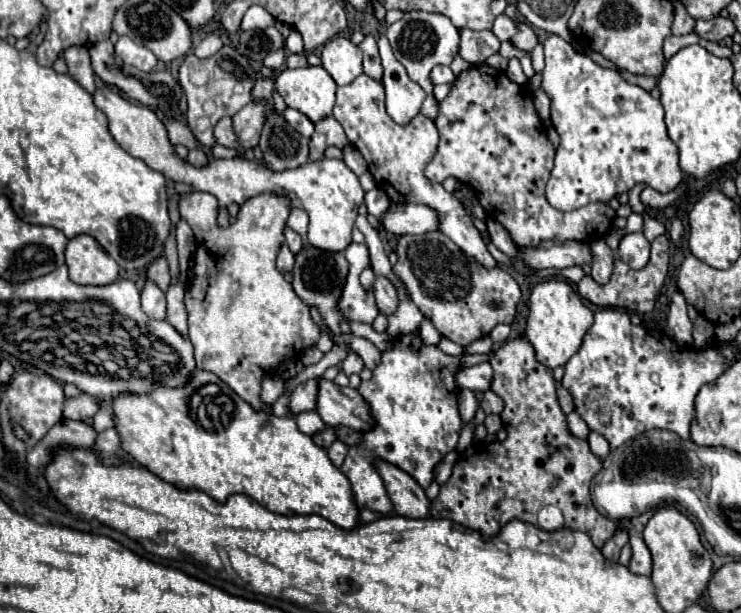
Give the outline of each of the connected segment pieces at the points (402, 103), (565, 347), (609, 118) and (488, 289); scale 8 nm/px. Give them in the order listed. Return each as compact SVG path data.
M383 34L379 36L377 44L379 44L381 62L383 62L383 86L387 92L387 102L385 102L387 112L399 124L409 122L415 114L419 114L427 94L419 84L411 82L403 64L393 56L389 40Z
M565 280L541 282L529 296L529 316L525 322L525 336L535 348L535 356L549 368L563 366L581 346L583 334L593 322L593 312L585 306L581 296Z
M551 34L545 44L545 68L541 88L551 98L551 122L561 136L555 156L555 168L547 182L547 200L557 210L577 210L589 202L609 200L619 192L629 192L635 184L647 184L659 192L673 190L681 180L679 148L665 134L663 106L659 100L635 84L625 82L615 70L601 68L589 56L575 52L561 36Z
M427 232L427 236L401 236L397 242L399 262L393 274L401 280L409 300L425 318L451 342L467 346L487 336L495 324L513 322L517 302L521 298L519 284L499 266L485 270L443 232Z

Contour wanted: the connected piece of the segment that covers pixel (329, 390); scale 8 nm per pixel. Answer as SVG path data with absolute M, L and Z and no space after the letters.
M323 376L317 378L317 414L325 424L347 426L353 430L373 428L373 418L363 396L353 388L337 386Z

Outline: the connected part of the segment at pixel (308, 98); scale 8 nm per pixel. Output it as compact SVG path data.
M323 66L285 68L275 76L275 90L289 108L303 112L311 122L331 114L335 104L335 80Z

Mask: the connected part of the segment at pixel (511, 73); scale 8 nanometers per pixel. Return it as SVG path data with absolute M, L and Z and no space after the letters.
M511 60L511 62L509 62L507 76L509 76L511 80L519 82L519 84L525 84L525 74L523 74L523 70L521 70L521 64L519 64L519 60Z

